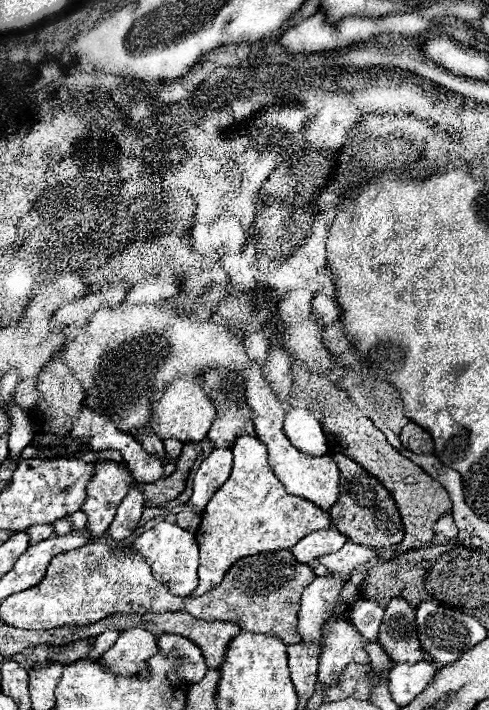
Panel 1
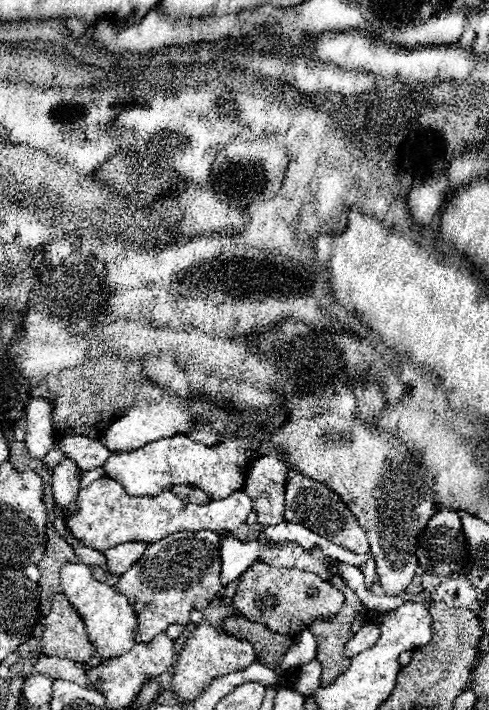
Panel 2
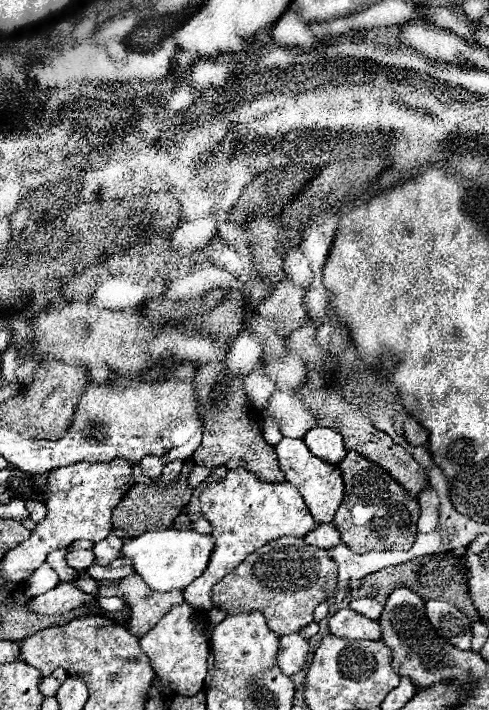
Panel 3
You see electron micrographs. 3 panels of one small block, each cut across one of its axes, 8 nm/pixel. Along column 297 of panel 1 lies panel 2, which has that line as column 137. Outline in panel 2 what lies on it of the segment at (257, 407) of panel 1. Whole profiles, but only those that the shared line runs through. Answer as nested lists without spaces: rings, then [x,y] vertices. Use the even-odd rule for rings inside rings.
[[[182,434],[150,442],[128,452],[114,450],[104,464],[104,472],[106,476],[118,480],[130,496],[152,496],[158,494],[160,488],[172,488],[174,484],[198,484],[198,488],[202,488],[210,496],[210,500],[224,500],[236,490],[242,490],[244,476],[252,462],[244,456],[246,450],[248,440],[244,438],[224,436],[220,446],[206,448]]]

